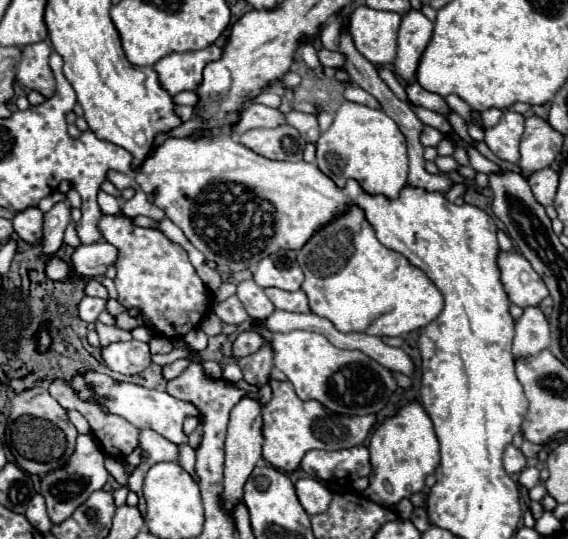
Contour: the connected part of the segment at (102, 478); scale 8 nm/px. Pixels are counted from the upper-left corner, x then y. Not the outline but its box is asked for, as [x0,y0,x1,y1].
[41,435,109,523]

